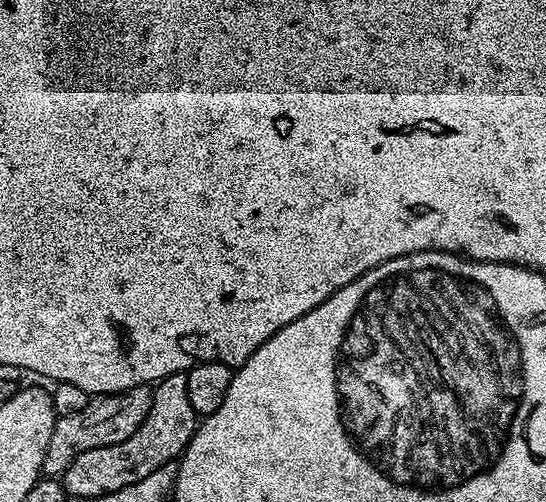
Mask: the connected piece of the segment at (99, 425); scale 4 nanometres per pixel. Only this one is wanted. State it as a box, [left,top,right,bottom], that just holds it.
[43,384,153,478]

